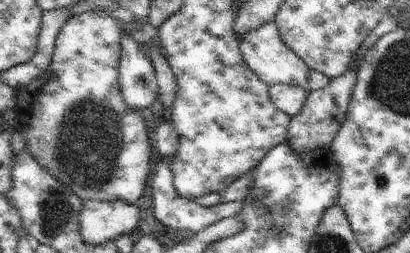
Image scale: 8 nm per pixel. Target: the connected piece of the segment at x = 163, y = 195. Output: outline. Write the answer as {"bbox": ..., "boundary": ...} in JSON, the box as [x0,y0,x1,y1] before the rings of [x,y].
{"bbox":[152,160,244,233],"boundary":[[[163,160],[156,162],[156,175],[152,181],[152,208],[156,218],[165,226],[171,227],[172,230],[191,230],[192,233],[200,232],[202,228],[206,228],[208,224],[216,224],[222,218],[232,217],[240,213],[244,206],[244,199],[236,202],[217,205],[214,207],[202,207],[197,201],[187,200],[176,194],[174,188],[174,174],[170,170],[170,166]]]}

